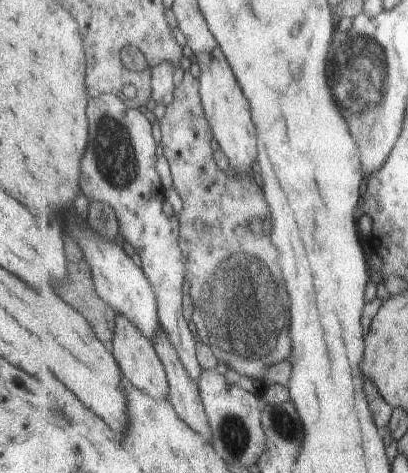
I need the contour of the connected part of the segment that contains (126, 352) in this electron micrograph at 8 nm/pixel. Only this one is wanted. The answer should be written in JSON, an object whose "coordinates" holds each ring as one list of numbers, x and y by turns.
{"coordinates":[[123,312,118,314,118,331,114,342,114,353,124,368,125,376,138,388,156,398,165,398,172,393,170,376,165,361,157,350,156,340,145,336,145,332]]}

